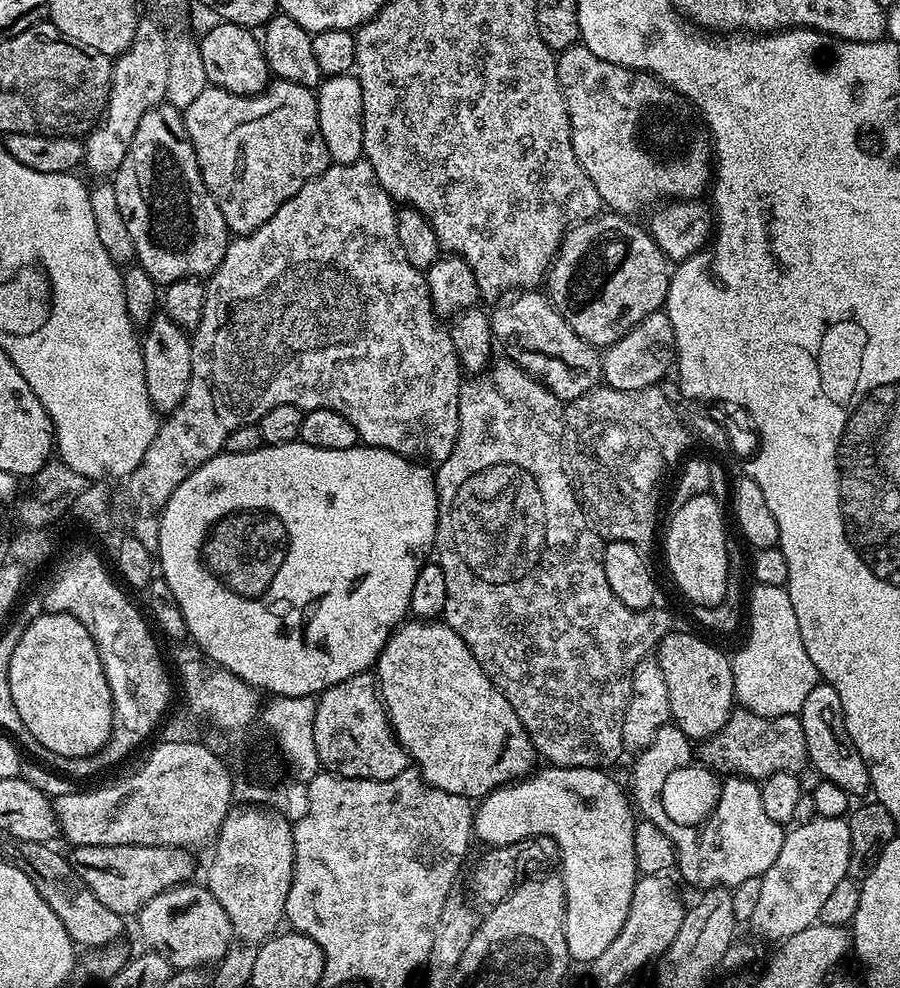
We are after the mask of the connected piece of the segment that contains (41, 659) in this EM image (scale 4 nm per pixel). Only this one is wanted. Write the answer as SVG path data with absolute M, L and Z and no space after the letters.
M45 613L29 622L25 633L15 646L10 660L9 684L18 718L22 718L26 730L59 756L82 758L94 754L112 733L112 696L106 674L99 660L96 639L78 618L66 613Z

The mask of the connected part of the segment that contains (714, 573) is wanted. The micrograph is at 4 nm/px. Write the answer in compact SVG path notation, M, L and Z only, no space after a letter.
M709 494L690 498L690 502L679 505L676 513L668 520L668 533L663 533L664 556L672 571L672 580L680 587L680 592L693 605L717 604L726 594L728 560L728 532L724 529L726 512L720 509L715 495Z

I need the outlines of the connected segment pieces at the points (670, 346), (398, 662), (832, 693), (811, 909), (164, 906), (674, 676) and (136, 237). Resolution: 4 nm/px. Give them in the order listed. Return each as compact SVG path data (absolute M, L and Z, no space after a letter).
M667 311L650 314L634 330L630 330L618 342L608 345L602 352L602 380L614 390L642 390L655 388L673 371L676 363L676 339L674 326L670 326Z
M415 618L401 623L380 651L374 675L380 701L384 703L397 742L432 788L444 790L446 794L483 798L495 788L529 775L537 767L537 750L518 714L514 714L514 706L510 706L494 682L490 682L482 666L478 666L478 658L470 654L470 646L458 638L450 625L439 619Z
M823 682L816 683L798 715L802 722L802 730L806 734L808 764L816 767L823 779L834 782L834 786L842 786L842 790L846 790L849 798L867 797L864 795L869 795L872 787L870 774L866 770L866 762L862 762L862 754L858 754L846 730L838 690L834 690L834 686Z
M816 817L809 824L791 827L784 836L782 849L770 868L760 879L762 886L748 921L749 927L760 936L772 940L785 940L802 930L812 927L819 921L823 903L828 895L838 886L838 882L847 877L850 856L850 828L845 817L838 819Z
M196 883L179 884L177 888L168 888L150 898L134 920L140 927L141 938L148 943L145 945L151 951L162 953L176 970L215 965L223 959L232 940L231 922L226 911L203 883Z
M673 630L657 645L656 659L670 694L670 718L676 727L694 742L717 733L729 720L736 702L731 659L727 654L694 634Z
M165 102L163 104L155 104L153 108L146 110L146 114L142 114L142 122L138 122L138 130L134 130L134 142L130 142L130 150L126 150L126 158L122 158L120 169L114 173L114 187L116 189L118 207L122 212L122 219L126 222L126 227L130 230L130 237L133 239L135 259L146 270L146 274L150 274L150 278L154 278L157 286L167 286L178 282L180 279L190 279L192 277L207 278L211 276L214 270L218 270L222 258L226 258L230 233L226 226L226 218L222 218L222 210L218 210L218 202L214 202L214 198L204 184L204 179L200 177L200 167L196 161L194 146L186 134L184 114L181 109Z

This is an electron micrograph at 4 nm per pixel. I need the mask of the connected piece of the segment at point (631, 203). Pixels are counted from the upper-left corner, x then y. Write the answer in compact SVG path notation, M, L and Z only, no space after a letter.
M583 42L559 53L556 69L570 118L574 154L590 182L594 182L594 190L598 190L605 209L632 218L637 215L635 212L643 210L644 204L695 200L709 191L714 176L714 153L709 133L698 123L688 101L663 84L659 76L606 62Z

